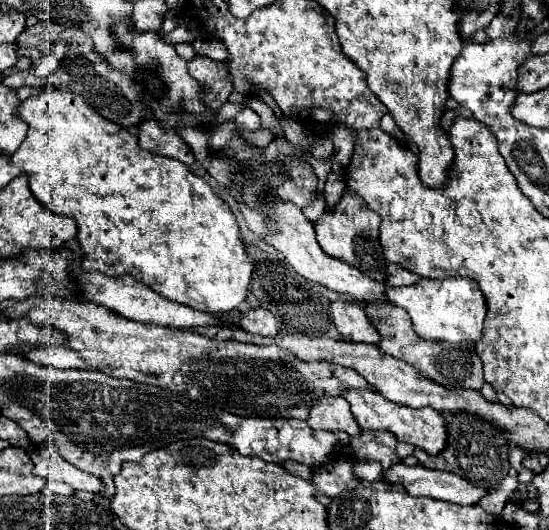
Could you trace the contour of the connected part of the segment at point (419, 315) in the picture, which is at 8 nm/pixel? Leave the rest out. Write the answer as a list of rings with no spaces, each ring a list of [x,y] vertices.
[[[450,276],[442,280],[420,278],[420,282],[400,288],[388,288],[386,296],[392,304],[404,308],[412,318],[412,328],[424,340],[444,340],[444,342],[476,342],[482,336],[486,300],[480,294],[480,286],[472,278]]]

